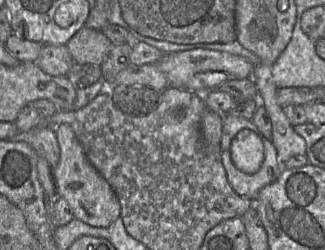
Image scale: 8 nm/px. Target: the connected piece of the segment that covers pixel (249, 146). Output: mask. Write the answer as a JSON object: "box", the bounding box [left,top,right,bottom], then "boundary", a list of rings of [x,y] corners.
{"box":[230,129,264,174],"boundary":[[[243,129],[233,138],[230,154],[238,170],[253,174],[259,170],[264,161],[264,146],[258,134]]]}

